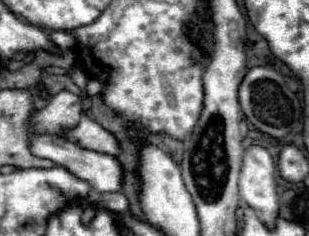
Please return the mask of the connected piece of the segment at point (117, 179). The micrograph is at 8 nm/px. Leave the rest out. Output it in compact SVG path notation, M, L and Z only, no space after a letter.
M40 135L40 137L32 137L30 141L30 149L36 157L44 157L54 161L58 167L64 167L66 171L70 171L72 175L76 175L78 179L86 181L96 193L114 193L114 191L122 191L124 185L124 169L118 163L118 159L114 155L104 155L104 153L96 153L90 149L82 149L80 145L70 143L64 137L56 137L56 135Z

